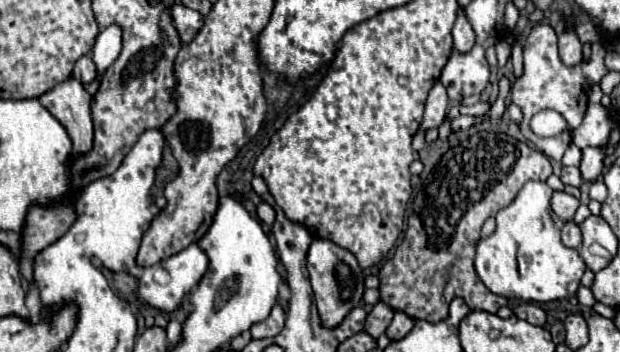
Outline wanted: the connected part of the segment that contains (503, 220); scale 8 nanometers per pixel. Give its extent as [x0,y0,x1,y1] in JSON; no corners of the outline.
[476,182,586,302]

